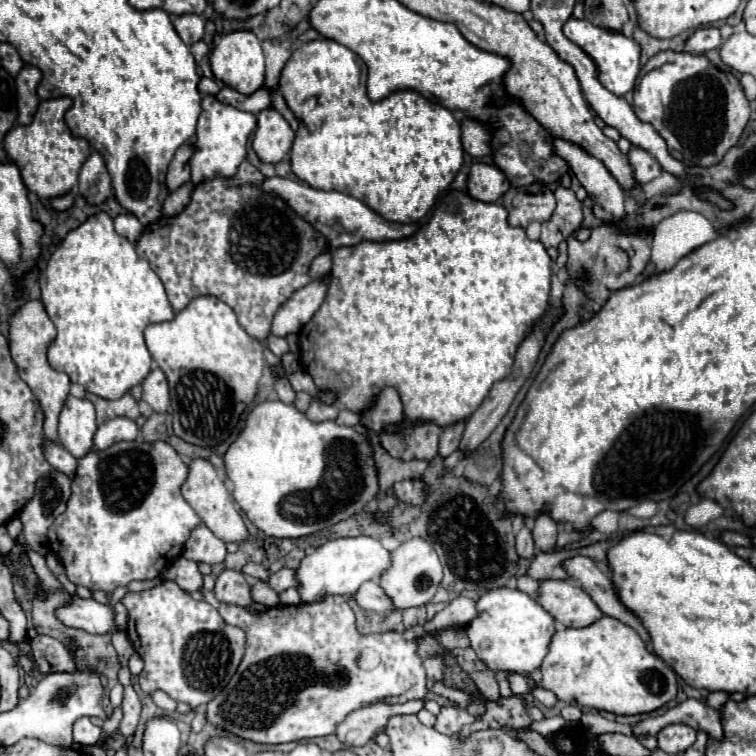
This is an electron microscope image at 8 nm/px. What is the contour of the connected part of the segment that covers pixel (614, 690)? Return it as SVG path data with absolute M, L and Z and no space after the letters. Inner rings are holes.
M602 617L584 629L558 629L540 671L542 681L538 685L554 691L558 699L614 715L656 711L676 699L678 693L672 667L654 655L632 627L612 617Z

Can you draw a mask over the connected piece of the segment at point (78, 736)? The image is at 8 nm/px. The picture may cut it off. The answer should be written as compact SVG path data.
M80 717L80 721L76 721L76 725L72 725L72 737L76 743L96 745L100 739L100 727L92 725L88 717Z

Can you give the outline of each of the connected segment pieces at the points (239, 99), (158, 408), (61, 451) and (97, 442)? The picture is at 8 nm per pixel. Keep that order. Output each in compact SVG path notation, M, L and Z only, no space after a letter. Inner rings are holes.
M266 85L250 95L242 95L242 93L234 91L232 87L224 87L216 97L220 101L224 101L236 109L244 109L248 113L260 113L262 109L272 105L272 89L268 89Z
M154 367L150 375L142 381L142 399L156 411L156 413L166 413L170 405L170 393L168 393L168 381L166 375Z
M44 439L44 445L42 445L42 449L44 449L44 457L46 457L46 461L54 467L54 469L58 469L58 471L62 471L62 473L66 473L66 475L74 475L74 471L76 471L76 459L60 445L60 443L56 443L56 441L48 441L48 439Z
M114 417L112 421L104 421L98 427L98 431L94 435L94 449L102 451L118 441L134 441L138 437L138 433L140 433L140 429L138 429L136 421L132 421L128 417Z

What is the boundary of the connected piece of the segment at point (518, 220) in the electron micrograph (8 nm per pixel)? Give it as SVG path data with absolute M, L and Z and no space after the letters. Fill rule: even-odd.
M530 185L530 187L510 187L504 193L502 203L508 211L508 223L526 227L530 221L548 221L548 217L556 209L556 199L550 187L546 185Z

